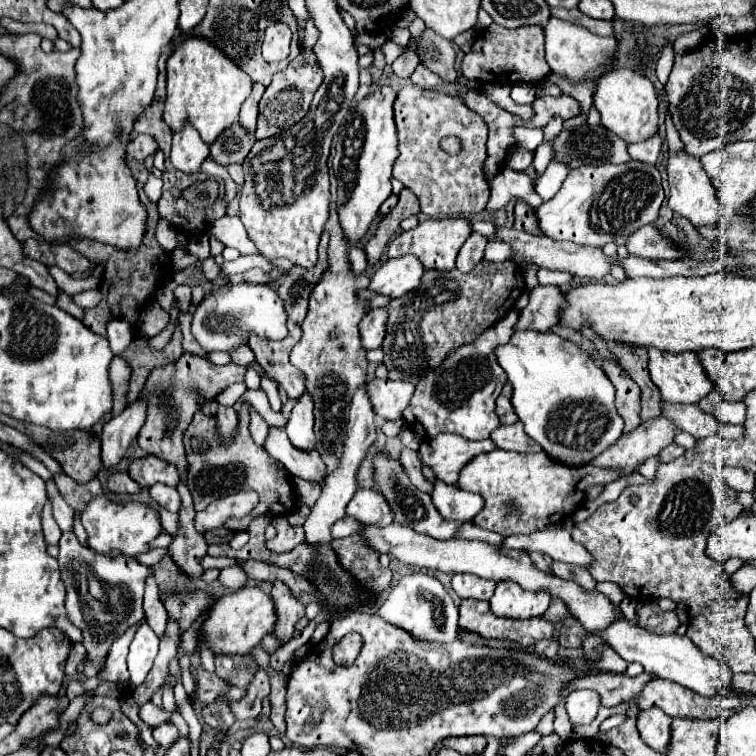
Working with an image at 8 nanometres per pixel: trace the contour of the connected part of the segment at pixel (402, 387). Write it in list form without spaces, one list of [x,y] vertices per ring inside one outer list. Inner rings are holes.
[[[373,379],[367,383],[367,395],[371,399],[373,411],[387,421],[401,419],[401,413],[409,405],[413,391],[415,391],[415,387],[411,383],[403,383],[403,381]]]

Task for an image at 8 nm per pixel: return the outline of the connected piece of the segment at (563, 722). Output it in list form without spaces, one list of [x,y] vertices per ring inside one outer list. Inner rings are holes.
[[[563,704],[557,705],[554,709],[556,718],[554,721],[554,731],[563,739],[566,740],[572,731],[572,724],[569,721],[566,709]]]

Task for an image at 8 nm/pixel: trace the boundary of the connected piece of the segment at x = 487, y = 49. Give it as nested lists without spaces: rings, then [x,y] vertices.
[[[491,23],[481,31],[471,45],[471,51],[463,57],[461,73],[465,79],[481,83],[501,83],[501,85],[519,85],[519,83],[541,83],[551,69],[545,61],[545,33],[543,25],[527,25],[517,29],[505,29],[497,23]]]

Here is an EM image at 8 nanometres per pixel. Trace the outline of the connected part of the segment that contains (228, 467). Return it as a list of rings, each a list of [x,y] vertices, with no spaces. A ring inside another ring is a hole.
[[[241,407],[239,411],[239,433],[235,437],[235,443],[231,447],[215,447],[215,417],[207,417],[205,413],[197,411],[193,415],[193,421],[189,423],[187,435],[185,435],[185,449],[187,449],[187,461],[189,461],[189,491],[195,501],[195,509],[205,509],[215,497],[219,495],[231,495],[237,491],[255,491],[259,495],[259,505],[251,515],[285,515],[295,507],[295,493],[291,475],[285,471],[281,463],[275,463],[267,451],[257,447],[249,433],[249,407]],[[199,437],[203,439],[201,451],[193,451],[191,439]]]

